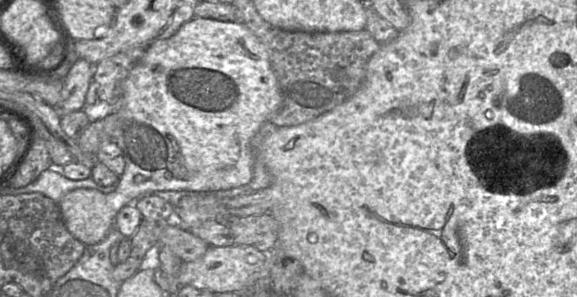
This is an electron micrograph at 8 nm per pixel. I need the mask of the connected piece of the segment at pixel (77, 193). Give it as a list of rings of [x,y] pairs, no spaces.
[[[193,17],[184,23],[170,38],[153,40],[141,59],[134,65],[127,78],[120,85],[120,96],[113,103],[113,113],[117,113],[116,129],[112,134],[114,141],[122,150],[125,159],[125,170],[119,176],[117,187],[110,193],[96,189],[77,188],[58,203],[62,220],[67,230],[84,245],[100,242],[113,226],[118,212],[126,205],[134,203],[143,195],[162,191],[215,192],[248,185],[253,178],[255,148],[253,140],[261,126],[270,120],[270,116],[282,106],[283,98],[277,78],[272,70],[269,54],[265,45],[246,26],[235,22],[224,22],[214,19]]]

